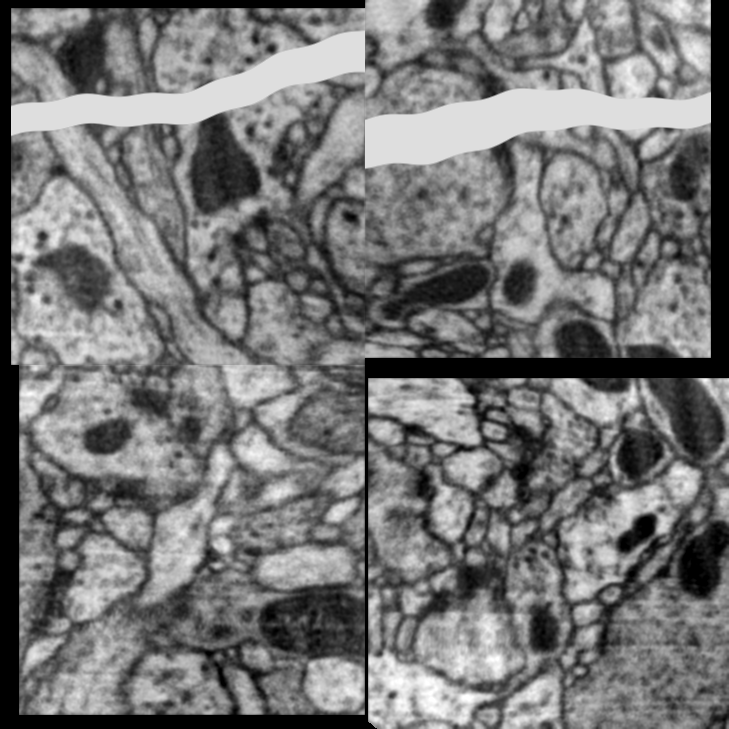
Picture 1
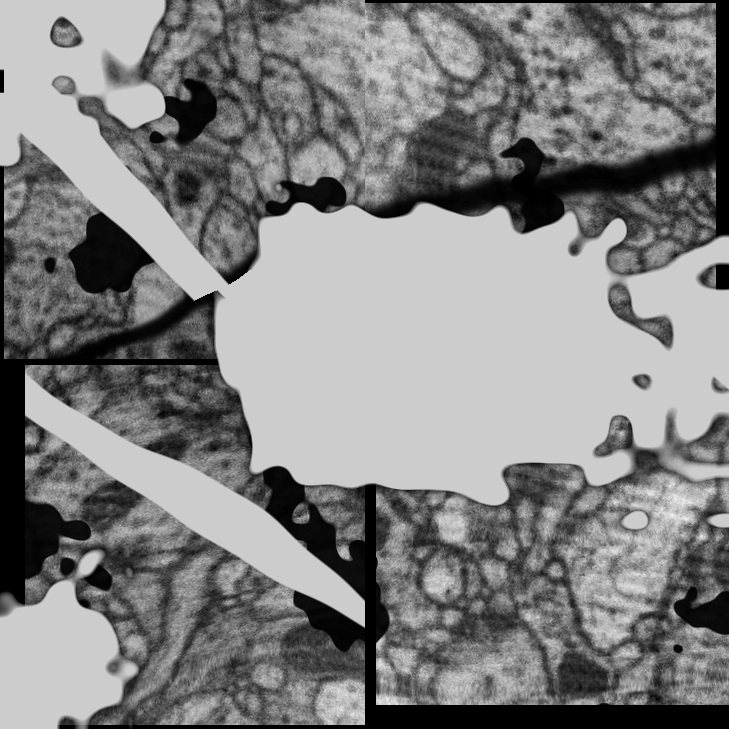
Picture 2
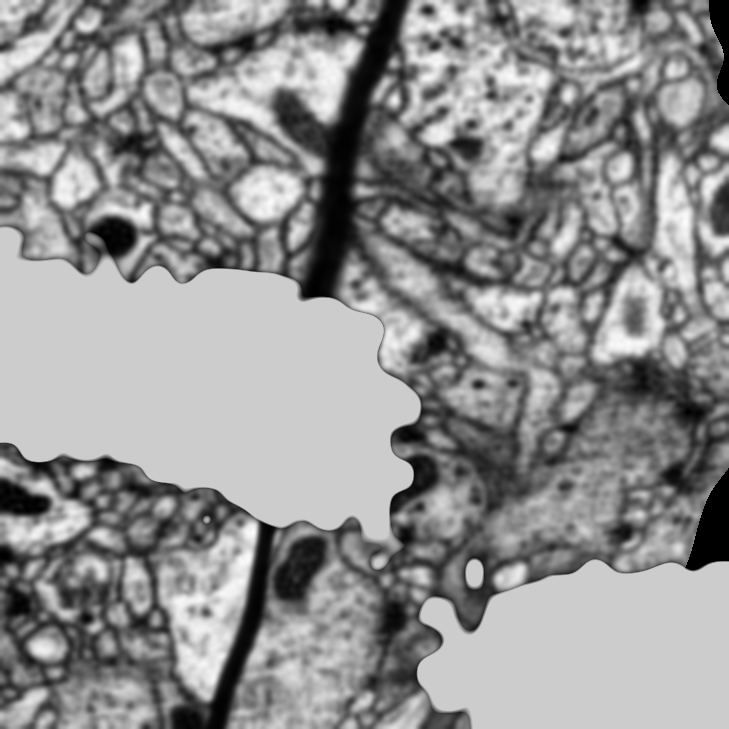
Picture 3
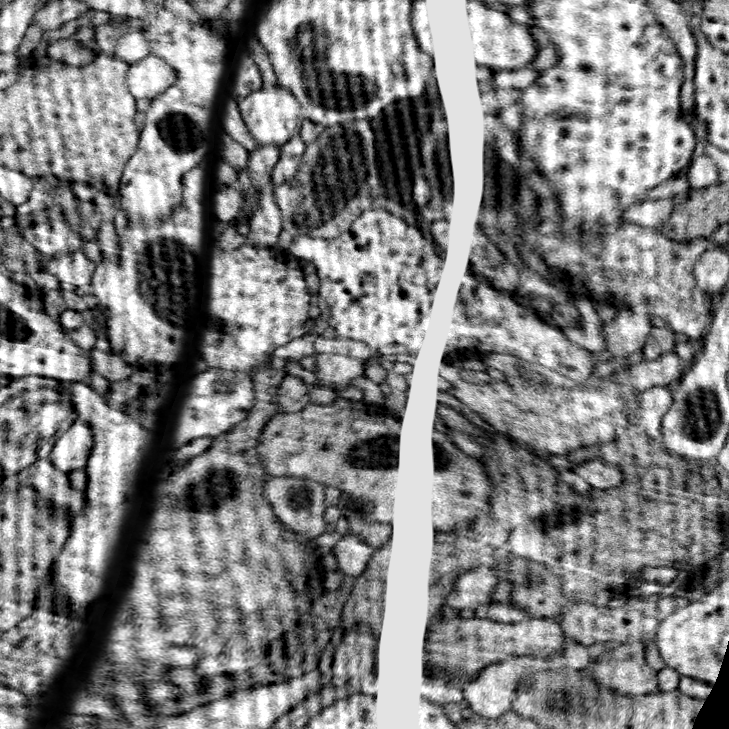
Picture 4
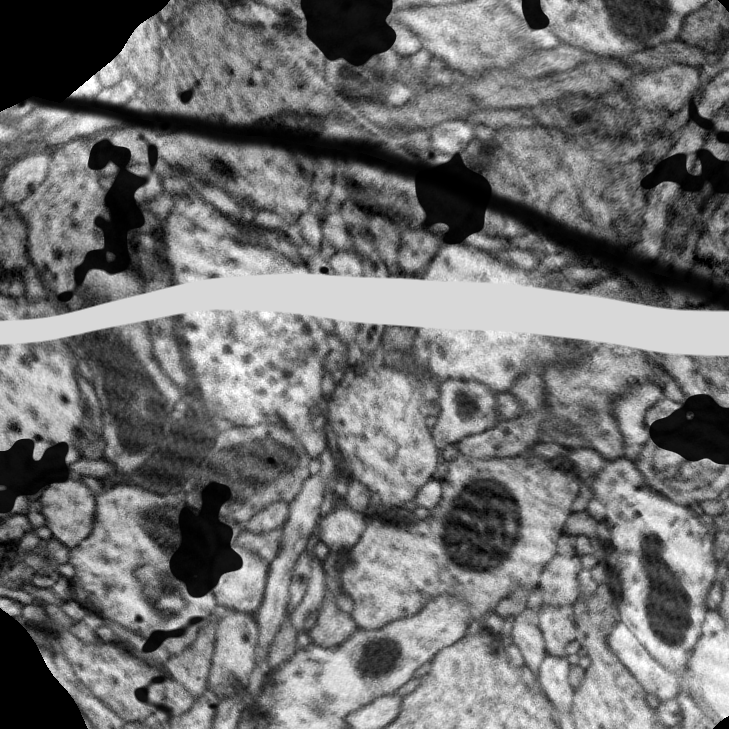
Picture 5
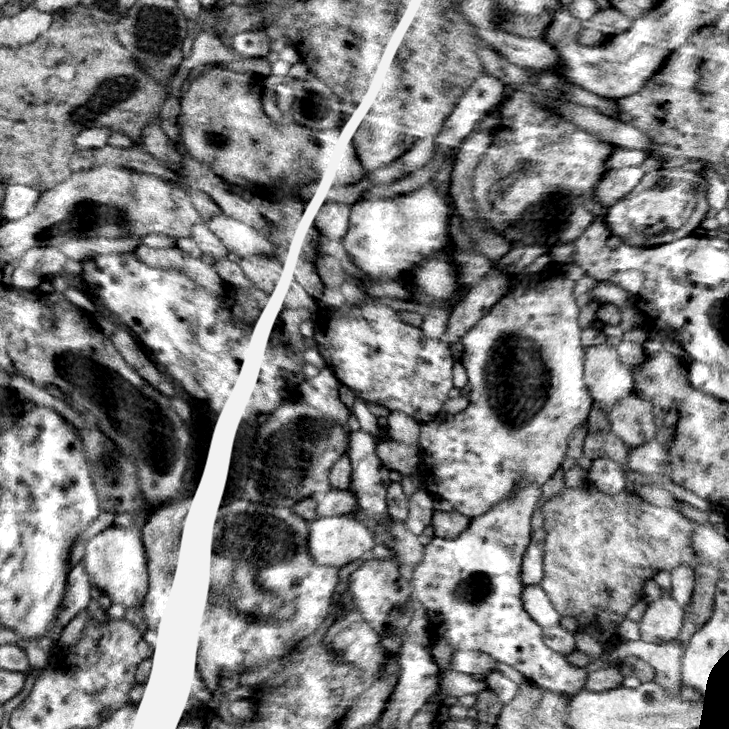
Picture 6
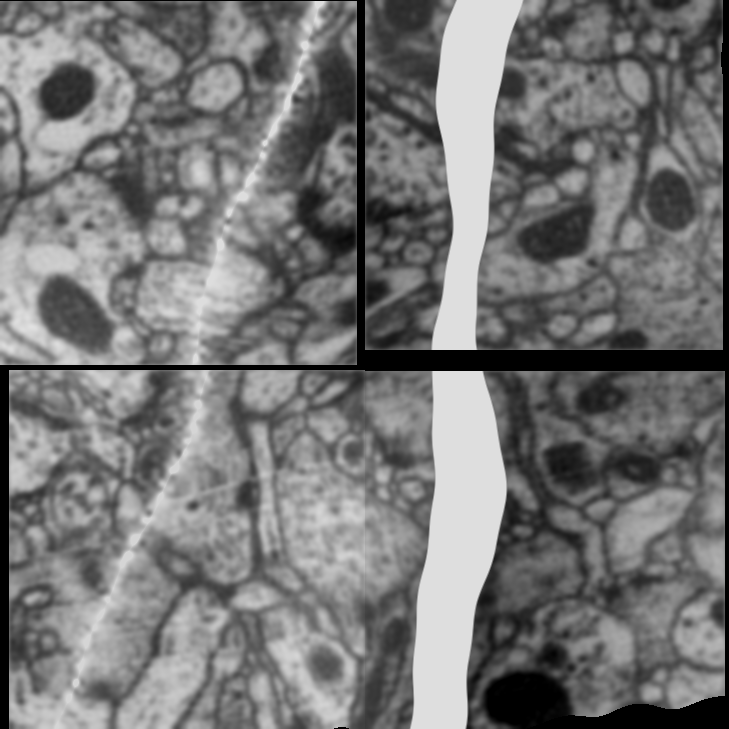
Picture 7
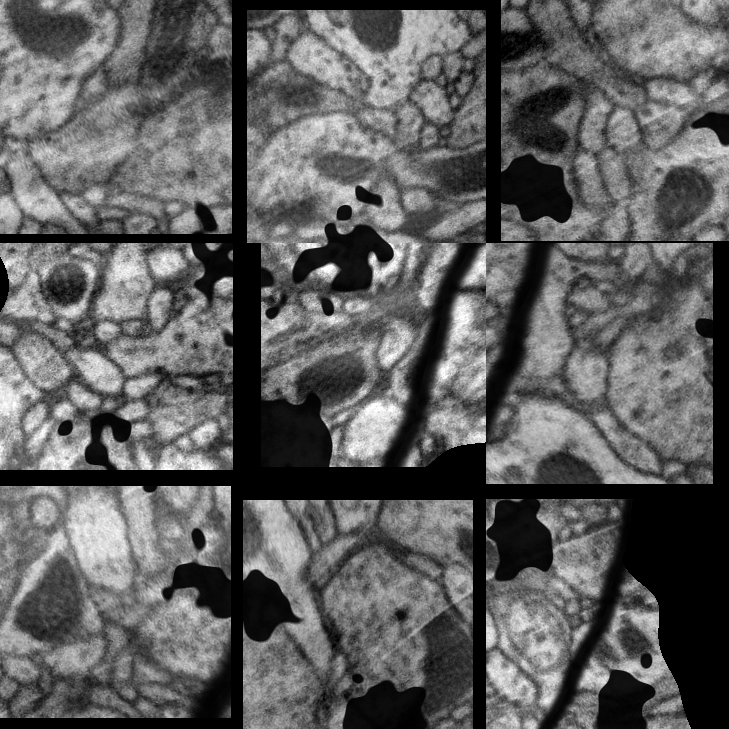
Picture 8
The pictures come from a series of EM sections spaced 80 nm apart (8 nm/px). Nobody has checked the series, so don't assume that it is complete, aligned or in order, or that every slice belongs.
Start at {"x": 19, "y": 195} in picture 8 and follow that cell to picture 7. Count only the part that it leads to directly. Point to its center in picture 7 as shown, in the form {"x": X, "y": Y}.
{"x": 561, "y": 517}

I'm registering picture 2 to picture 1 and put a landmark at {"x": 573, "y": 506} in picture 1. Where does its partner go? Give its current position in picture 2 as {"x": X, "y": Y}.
{"x": 581, "y": 529}

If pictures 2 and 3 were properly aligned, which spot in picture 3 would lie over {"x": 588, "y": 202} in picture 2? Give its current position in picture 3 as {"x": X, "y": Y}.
{"x": 495, "y": 246}

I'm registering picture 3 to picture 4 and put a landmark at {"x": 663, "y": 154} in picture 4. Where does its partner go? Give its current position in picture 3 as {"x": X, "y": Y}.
{"x": 524, "y": 92}

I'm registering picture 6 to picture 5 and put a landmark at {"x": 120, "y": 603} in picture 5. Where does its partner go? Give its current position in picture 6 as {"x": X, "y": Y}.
{"x": 246, "y": 650}

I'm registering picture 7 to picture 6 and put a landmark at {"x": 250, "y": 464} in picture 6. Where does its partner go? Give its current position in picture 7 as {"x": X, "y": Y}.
{"x": 322, "y": 87}

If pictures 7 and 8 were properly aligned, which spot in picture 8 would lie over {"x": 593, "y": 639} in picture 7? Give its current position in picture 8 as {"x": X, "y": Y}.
{"x": 6, "y": 102}

